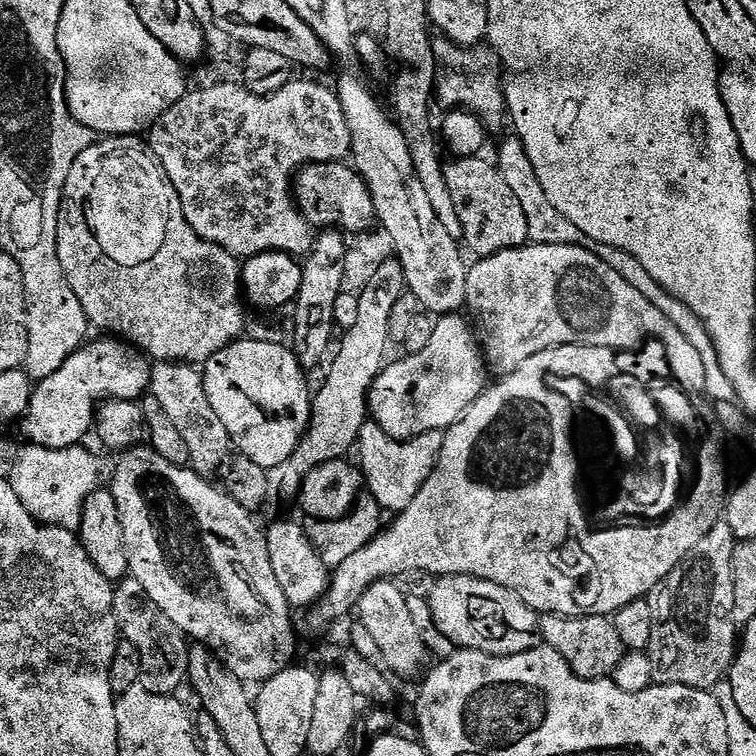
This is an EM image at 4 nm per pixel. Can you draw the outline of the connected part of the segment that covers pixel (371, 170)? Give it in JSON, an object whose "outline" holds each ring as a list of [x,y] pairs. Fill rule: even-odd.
{"outline":[[[356,72],[342,73],[340,81],[334,84],[338,102],[342,102],[342,114],[346,114],[346,126],[350,126],[351,163],[370,190],[378,224],[392,239],[392,248],[396,251],[393,253],[403,267],[407,291],[418,298],[423,311],[430,311],[434,316],[459,313],[466,306],[465,253],[458,241],[450,238],[446,226],[438,222],[430,207],[430,198],[422,182],[418,182],[402,130],[389,111],[380,106],[379,98],[372,93],[373,85]]]}

